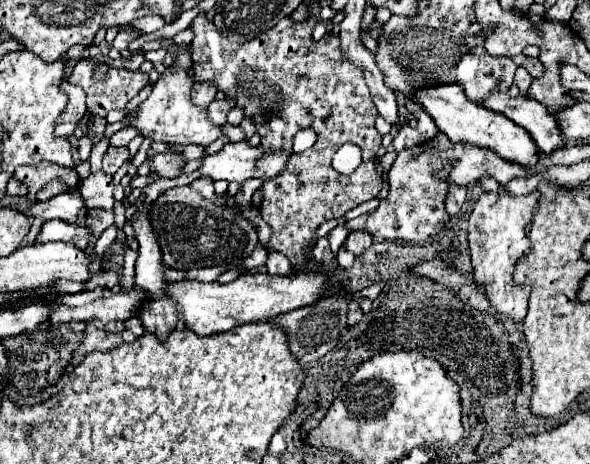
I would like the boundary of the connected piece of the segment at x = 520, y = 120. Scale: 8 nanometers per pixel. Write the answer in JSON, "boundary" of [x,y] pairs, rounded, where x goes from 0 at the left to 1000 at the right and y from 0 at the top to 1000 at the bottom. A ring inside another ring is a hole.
{"boundary":[[[853,198],[853,203],[829,203],[819,216],[819,228],[849,241],[873,267],[886,272],[900,289],[914,323],[934,332],[937,323],[954,315],[954,297],[941,254],[924,237],[917,220],[907,220],[883,203],[869,211],[859,198]]]}

